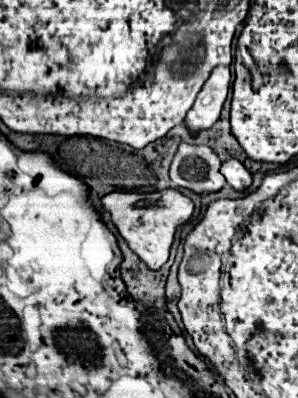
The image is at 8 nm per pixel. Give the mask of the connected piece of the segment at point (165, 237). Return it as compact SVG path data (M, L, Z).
M162 190L162 192L112 192L102 198L104 208L112 214L112 222L116 224L120 236L128 242L134 254L140 254L140 260L150 268L158 270L166 260L172 246L174 232L180 224L188 222L194 204L188 196L178 190Z

